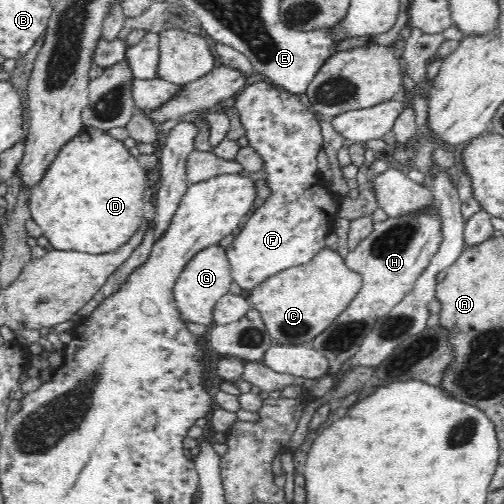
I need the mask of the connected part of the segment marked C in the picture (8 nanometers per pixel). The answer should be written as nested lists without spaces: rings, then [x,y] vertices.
[[[326,246],[306,264],[280,269],[277,273],[266,277],[251,288],[247,299],[251,304],[251,308],[255,308],[260,313],[274,344],[308,344],[313,336],[321,333],[338,316],[338,313],[344,310],[344,307],[358,292],[361,278],[355,272],[348,270],[343,260],[344,258],[340,256],[338,251]]]

